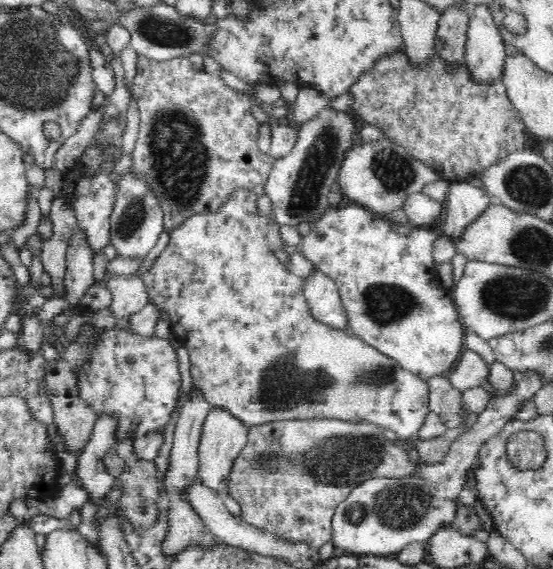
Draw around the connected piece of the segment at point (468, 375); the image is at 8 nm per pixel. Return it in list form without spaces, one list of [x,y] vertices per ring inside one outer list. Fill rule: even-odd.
[[[463,348],[455,368],[447,375],[453,386],[459,390],[481,386],[488,375],[487,362],[468,348]]]

